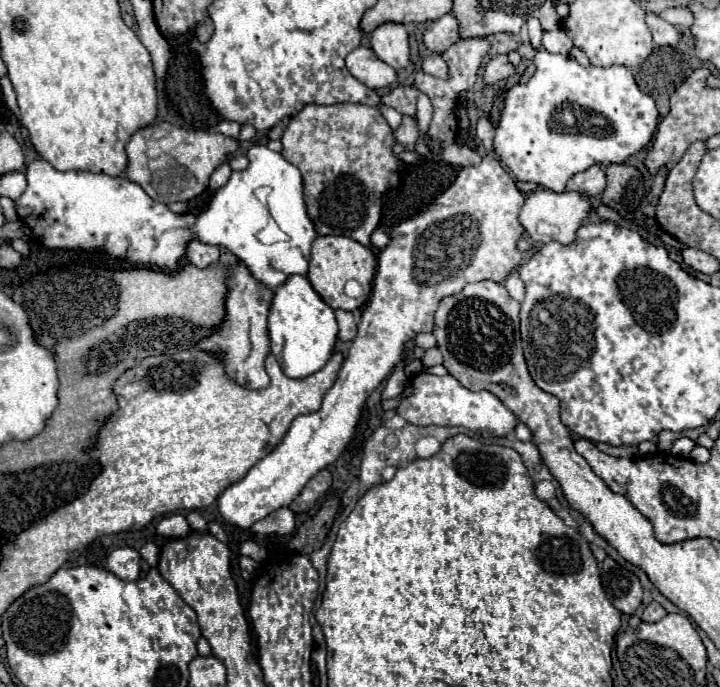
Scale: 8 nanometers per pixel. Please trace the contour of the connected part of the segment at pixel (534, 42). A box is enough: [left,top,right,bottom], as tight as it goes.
[526,17,543,49]

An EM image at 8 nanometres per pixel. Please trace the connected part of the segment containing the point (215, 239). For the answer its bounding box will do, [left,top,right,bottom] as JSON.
[16,145,316,289]

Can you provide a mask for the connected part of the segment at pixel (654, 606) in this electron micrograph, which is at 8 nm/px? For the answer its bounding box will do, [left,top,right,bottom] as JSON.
[642,601,666,623]

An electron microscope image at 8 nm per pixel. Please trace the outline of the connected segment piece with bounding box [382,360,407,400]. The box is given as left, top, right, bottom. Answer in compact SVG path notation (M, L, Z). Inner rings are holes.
M404 360L394 367L392 374L387 378L386 386L382 392L382 399L387 400L396 397L402 392L403 384L407 377L403 371Z

